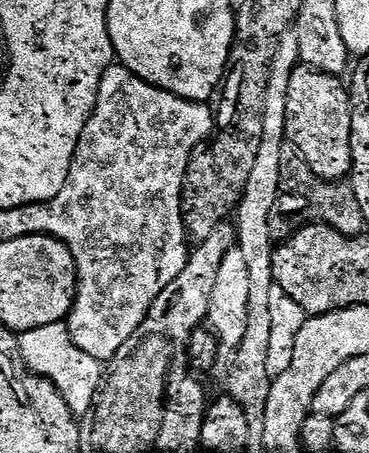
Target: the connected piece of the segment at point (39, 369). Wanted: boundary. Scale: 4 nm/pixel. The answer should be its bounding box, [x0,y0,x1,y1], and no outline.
[18,322,106,418]

